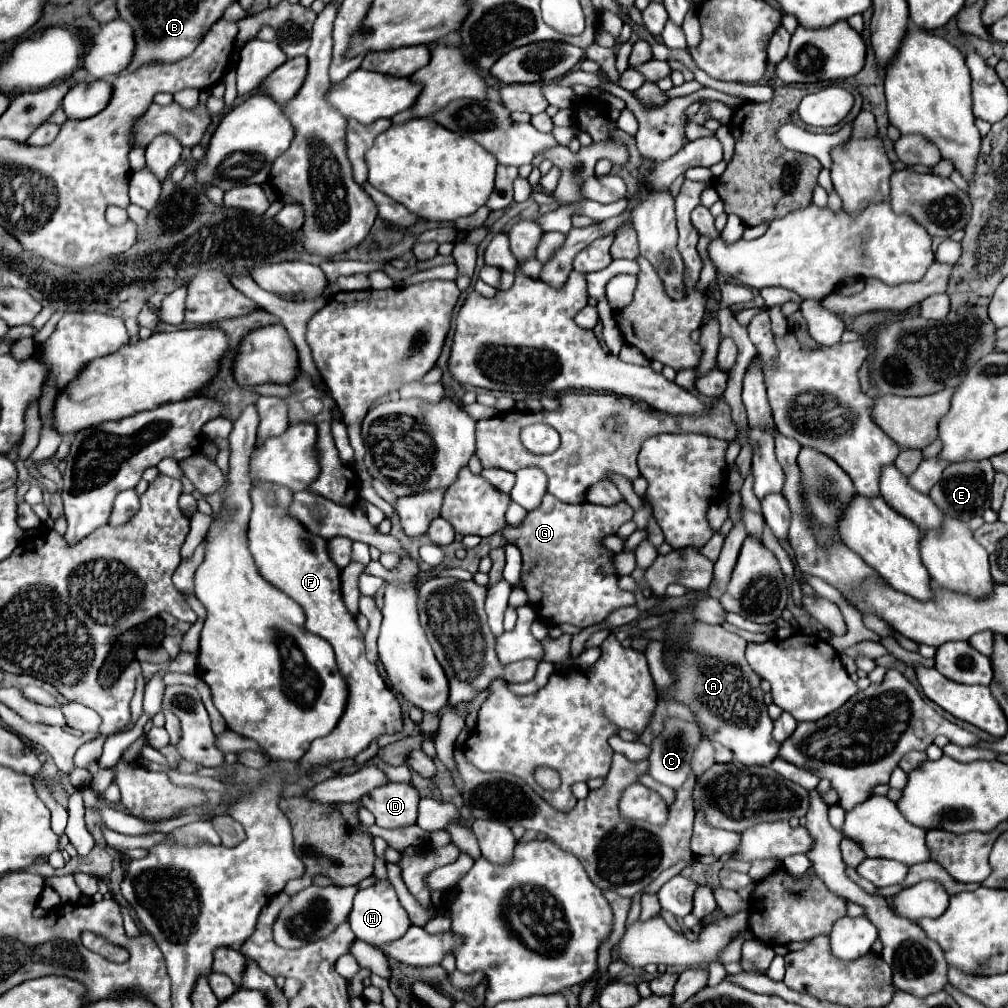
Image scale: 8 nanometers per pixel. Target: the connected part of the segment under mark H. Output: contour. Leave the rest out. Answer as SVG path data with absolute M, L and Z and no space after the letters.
M378 880L372 888L356 892L354 906L352 906L352 912L348 916L348 922L350 922L354 936L358 940L372 944L372 946L390 944L398 938L402 938L406 934L406 930L410 928L410 918L406 914L406 910L400 906L398 896L396 896L396 892L394 892L394 888L388 880Z

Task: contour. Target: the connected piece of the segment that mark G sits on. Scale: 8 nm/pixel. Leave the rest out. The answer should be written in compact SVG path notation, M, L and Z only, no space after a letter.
M546 494L542 504L528 512L524 518L524 524L520 528L508 526L504 530L504 536L510 544L518 546L522 552L522 586L530 598L532 608L538 612L538 616L546 624L572 624L578 628L588 628L592 624L602 622L612 610L620 606L632 606L634 594L624 592L616 586L618 574L612 564L612 552L600 546L600 538L606 534L616 534L616 530L632 518L632 508L622 502L614 506L600 506L600 504L580 503L567 504L560 502L558 498Z

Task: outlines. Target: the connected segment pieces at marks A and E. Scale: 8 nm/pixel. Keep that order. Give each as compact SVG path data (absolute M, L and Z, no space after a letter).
M696 622L690 628L690 642L680 652L680 664L676 666L678 682L676 682L676 700L684 702L692 714L696 714L696 720L700 722L704 734L708 734L708 740L720 742L722 746L730 748L734 752L734 760L746 766L770 766L772 760L778 756L780 744L772 738L772 720L766 712L764 694L760 690L760 678L752 672L744 658L746 640L738 634L722 628L722 626L710 626L704 622Z
M982 460L982 462L958 462L958 464L950 464L942 478L938 480L938 484L934 484L934 488L930 490L930 498L934 500L934 504L950 518L968 522L974 516L982 516L982 512L986 508L990 508L990 488L992 488L992 480L994 480L994 468L990 464L990 460Z

